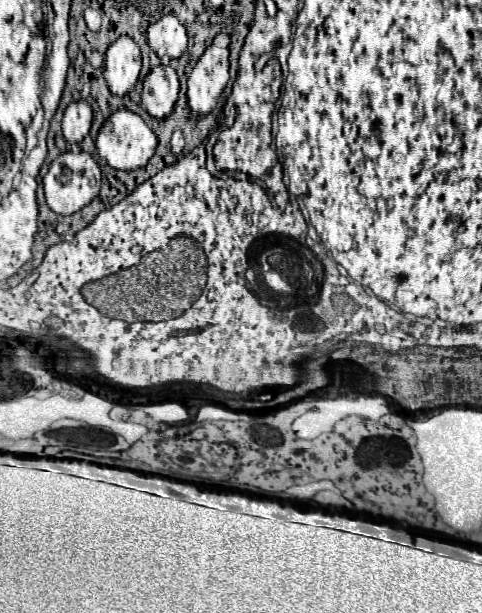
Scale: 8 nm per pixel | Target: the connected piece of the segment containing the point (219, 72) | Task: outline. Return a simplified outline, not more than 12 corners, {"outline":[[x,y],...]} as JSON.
{"outline":[[218,33],[188,73],[190,119],[212,113],[230,79]]}

